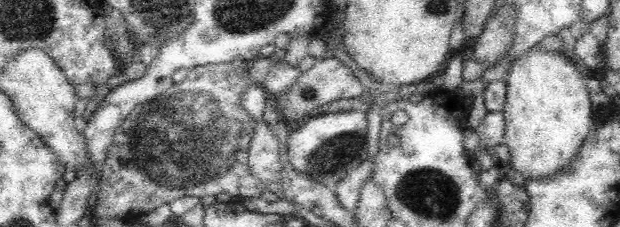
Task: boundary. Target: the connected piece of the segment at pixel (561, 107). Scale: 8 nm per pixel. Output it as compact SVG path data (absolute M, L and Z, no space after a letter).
M533 48L517 58L511 66L507 82L507 102L501 110L505 114L505 144L509 146L511 162L509 166L515 168L531 182L541 182L561 174L581 150L585 138L595 126L595 112L591 110L591 98L585 88L587 72L567 60L561 52L545 52Z

